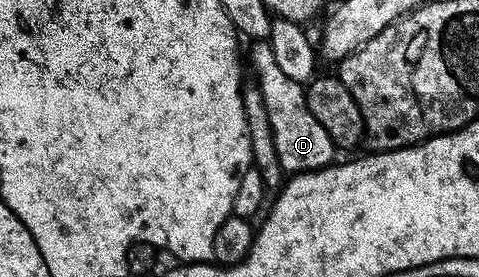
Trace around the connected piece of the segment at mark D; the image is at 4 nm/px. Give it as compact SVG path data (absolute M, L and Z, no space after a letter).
M259 40L254 43L251 50L251 66L255 69L255 78L259 81L259 94L263 97L263 106L267 109L267 122L271 125L271 142L275 145L275 154L279 162L290 172L310 172L312 170L326 170L328 166L336 161L335 150L337 143L331 139L329 132L317 124L317 116L309 112L307 107L307 92L304 83L297 80L289 80L277 60L273 60L273 48L266 41Z

